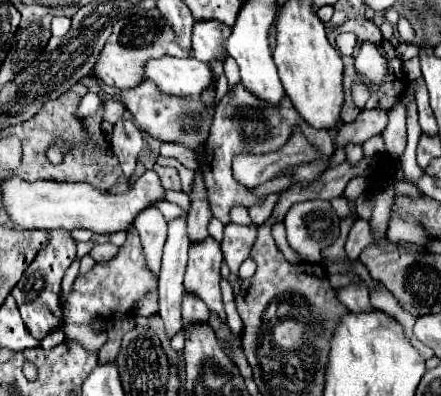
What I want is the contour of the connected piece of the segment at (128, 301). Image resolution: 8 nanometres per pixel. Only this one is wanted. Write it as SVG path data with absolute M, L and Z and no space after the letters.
M134 226L126 230L128 232L128 242L120 248L120 252L108 260L108 262L98 262L94 268L78 276L74 282L74 288L64 304L64 324L88 324L96 318L104 320L124 320L128 318L134 308L134 304L148 292L156 292L158 276L152 276L148 272L148 264L144 260L144 250L140 248L140 240L136 236Z

